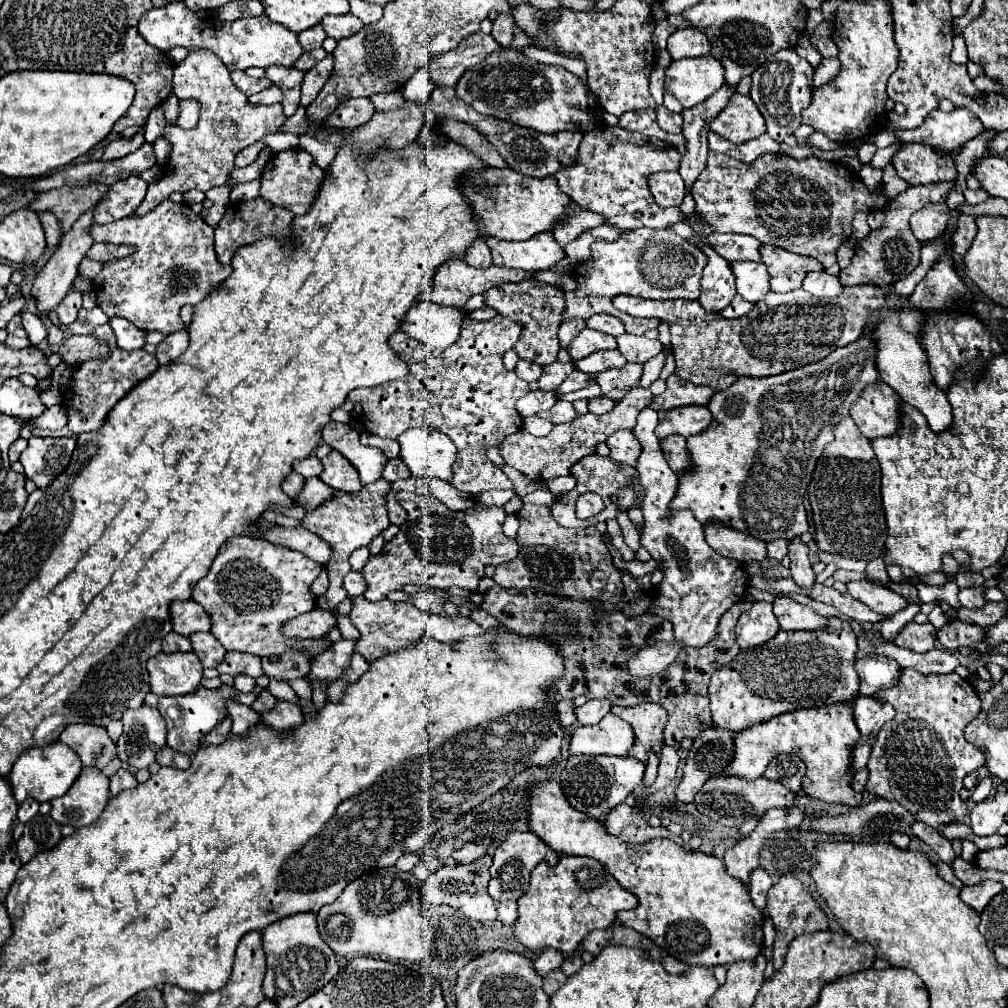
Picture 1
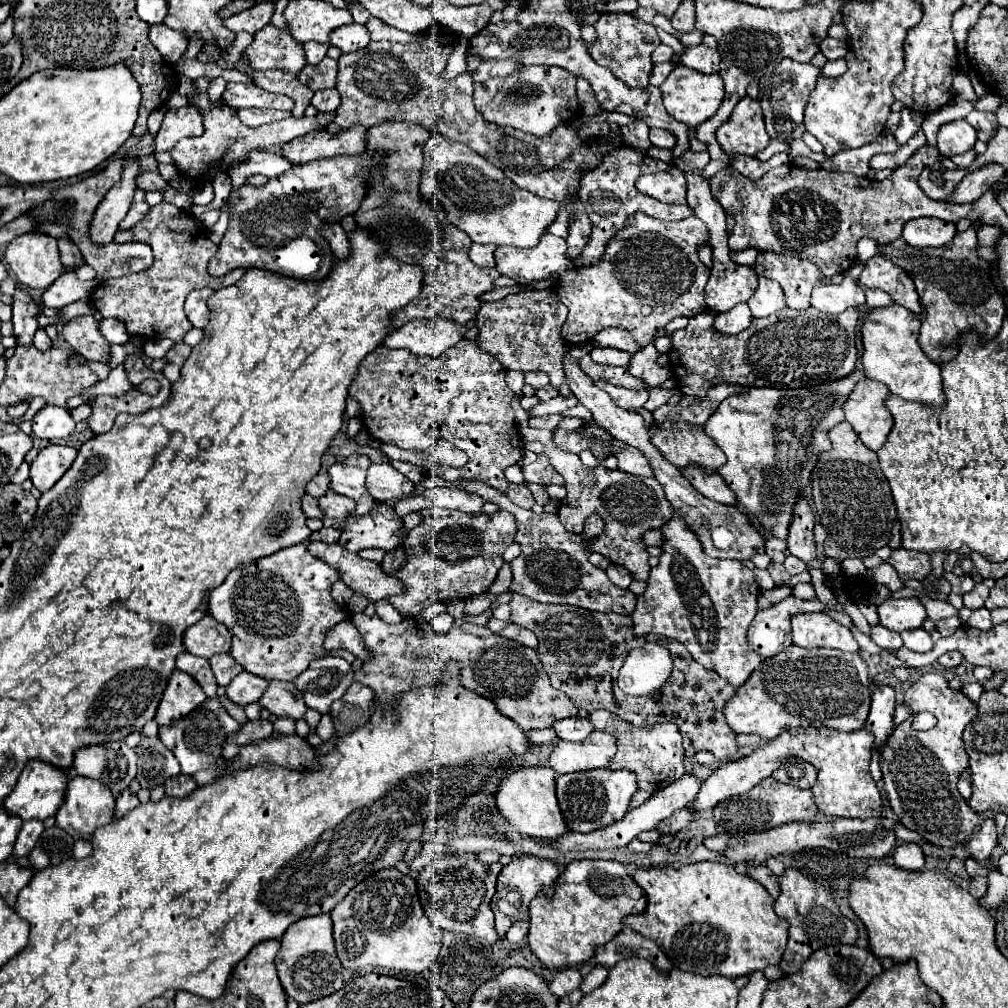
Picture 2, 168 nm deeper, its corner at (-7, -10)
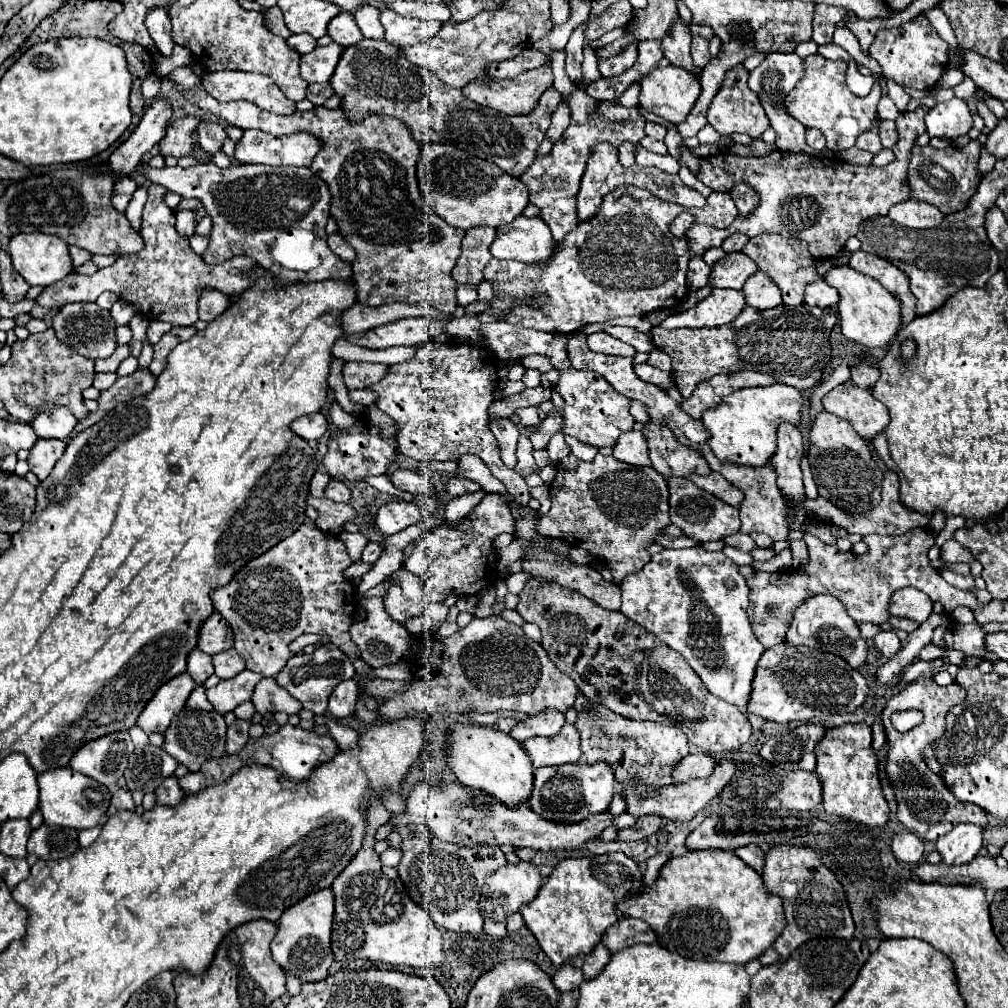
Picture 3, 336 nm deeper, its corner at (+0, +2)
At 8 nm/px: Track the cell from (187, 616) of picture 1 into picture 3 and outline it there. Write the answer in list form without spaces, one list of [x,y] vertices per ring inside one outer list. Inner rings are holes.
[[[214,613],[212,617],[206,619],[206,625],[202,625],[202,635],[198,639],[198,649],[208,653],[208,655],[216,655],[216,653],[224,653],[230,647],[230,639],[232,637],[232,629],[226,623],[226,619],[218,613]]]

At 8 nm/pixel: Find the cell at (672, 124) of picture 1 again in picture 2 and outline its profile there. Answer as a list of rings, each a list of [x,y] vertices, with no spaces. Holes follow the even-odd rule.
[[[651,127],[651,135],[649,135],[651,143],[657,145],[657,147],[667,147],[667,149],[673,149],[677,145],[677,137],[667,131],[667,129],[659,129],[659,127]]]

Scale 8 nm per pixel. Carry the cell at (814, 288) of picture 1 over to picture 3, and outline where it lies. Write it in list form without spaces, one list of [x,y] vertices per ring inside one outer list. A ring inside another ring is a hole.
[[[816,281],[816,283],[810,283],[806,287],[806,305],[810,307],[820,307],[820,309],[826,309],[826,307],[834,307],[838,303],[838,291],[834,291],[834,287],[826,285],[826,281]]]

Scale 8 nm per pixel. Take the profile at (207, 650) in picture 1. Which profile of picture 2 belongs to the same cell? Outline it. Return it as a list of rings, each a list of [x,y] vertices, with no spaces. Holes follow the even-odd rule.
[[[217,653],[217,655],[213,655],[213,657],[209,659],[209,663],[211,663],[211,669],[213,669],[213,673],[215,673],[217,683],[219,683],[219,685],[225,685],[225,687],[231,683],[231,679],[233,679],[237,673],[243,671],[243,667],[241,667],[229,653]]]

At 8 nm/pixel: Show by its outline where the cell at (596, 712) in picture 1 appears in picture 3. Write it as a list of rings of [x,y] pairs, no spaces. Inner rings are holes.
[[[548,709],[546,713],[540,713],[536,717],[530,717],[522,723],[516,723],[516,727],[510,731],[510,737],[524,743],[530,737],[554,737],[560,727],[564,725],[566,717],[562,713],[554,713],[554,709]]]

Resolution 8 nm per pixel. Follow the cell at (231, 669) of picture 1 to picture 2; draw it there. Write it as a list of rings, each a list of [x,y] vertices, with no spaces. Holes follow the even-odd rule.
[[[241,671],[229,685],[227,685],[227,697],[233,699],[239,705],[247,705],[253,701],[259,701],[265,693],[269,681],[251,675],[249,671]]]

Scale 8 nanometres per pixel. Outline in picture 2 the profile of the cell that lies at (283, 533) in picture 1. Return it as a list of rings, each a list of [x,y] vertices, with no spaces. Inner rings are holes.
[[[307,543],[307,551],[327,565],[333,565],[341,581],[345,581],[353,591],[361,591],[371,603],[385,601],[385,597],[401,593],[401,583],[395,577],[383,573],[377,563],[349,553],[339,543]]]

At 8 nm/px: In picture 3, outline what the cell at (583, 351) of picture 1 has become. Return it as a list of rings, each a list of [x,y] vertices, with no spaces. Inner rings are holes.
[[[606,331],[588,335],[588,347],[594,353],[602,353],[602,355],[622,355],[622,357],[626,357],[626,355],[634,357],[636,355],[636,351],[628,343],[622,343],[620,339],[608,335]]]

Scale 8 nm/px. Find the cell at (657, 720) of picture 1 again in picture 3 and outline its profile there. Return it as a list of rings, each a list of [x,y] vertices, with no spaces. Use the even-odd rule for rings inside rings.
[[[592,703],[592,711],[578,715],[576,731],[580,733],[580,747],[586,763],[594,765],[606,761],[614,769],[616,781],[622,783],[638,777],[638,793],[652,793],[658,787],[670,785],[674,765],[690,753],[682,729],[656,721],[630,721],[598,703]]]

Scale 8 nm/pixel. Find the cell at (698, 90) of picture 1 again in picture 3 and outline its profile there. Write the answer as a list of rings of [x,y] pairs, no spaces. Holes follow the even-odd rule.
[[[670,65],[666,69],[654,69],[654,73],[642,79],[638,99],[642,109],[678,125],[688,117],[698,93],[700,81],[686,69]]]

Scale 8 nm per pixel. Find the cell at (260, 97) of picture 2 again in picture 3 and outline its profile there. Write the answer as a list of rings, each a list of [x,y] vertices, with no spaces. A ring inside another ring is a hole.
[[[222,71],[222,73],[206,73],[202,77],[202,87],[208,95],[218,99],[220,103],[228,101],[250,101],[260,109],[270,113],[290,115],[296,109],[296,103],[290,101],[280,87],[260,73],[244,73],[244,71]]]

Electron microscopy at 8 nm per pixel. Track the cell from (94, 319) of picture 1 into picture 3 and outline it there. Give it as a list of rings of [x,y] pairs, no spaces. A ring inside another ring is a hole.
[[[118,299],[118,301],[112,305],[110,313],[112,313],[116,325],[126,325],[126,323],[130,323],[130,319],[132,319],[134,315],[138,315],[138,309],[136,309],[134,305],[126,303],[124,299]]]

